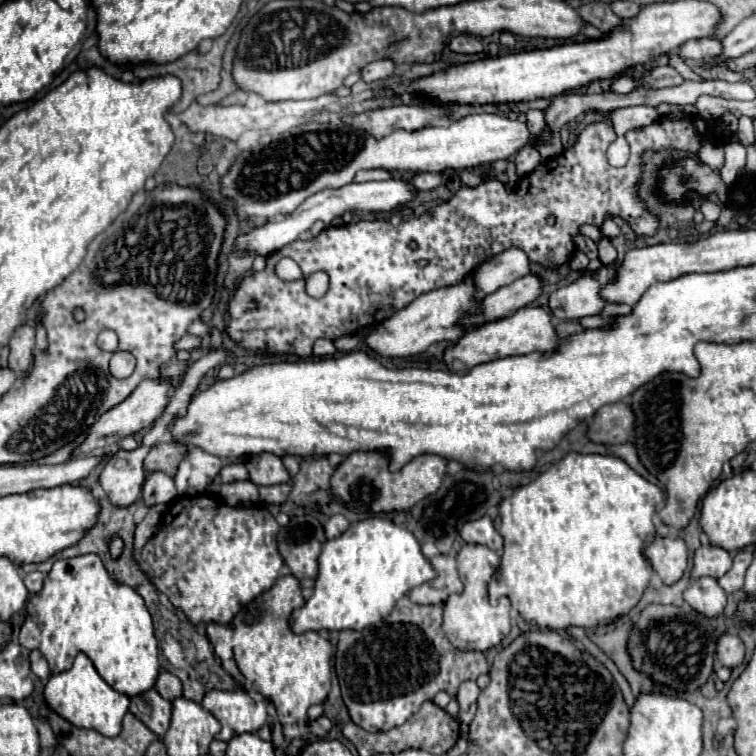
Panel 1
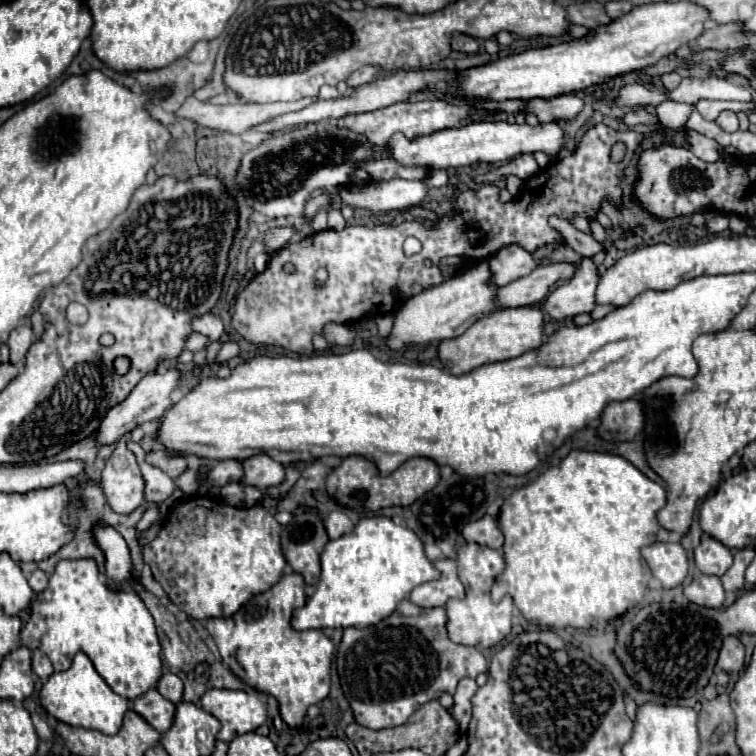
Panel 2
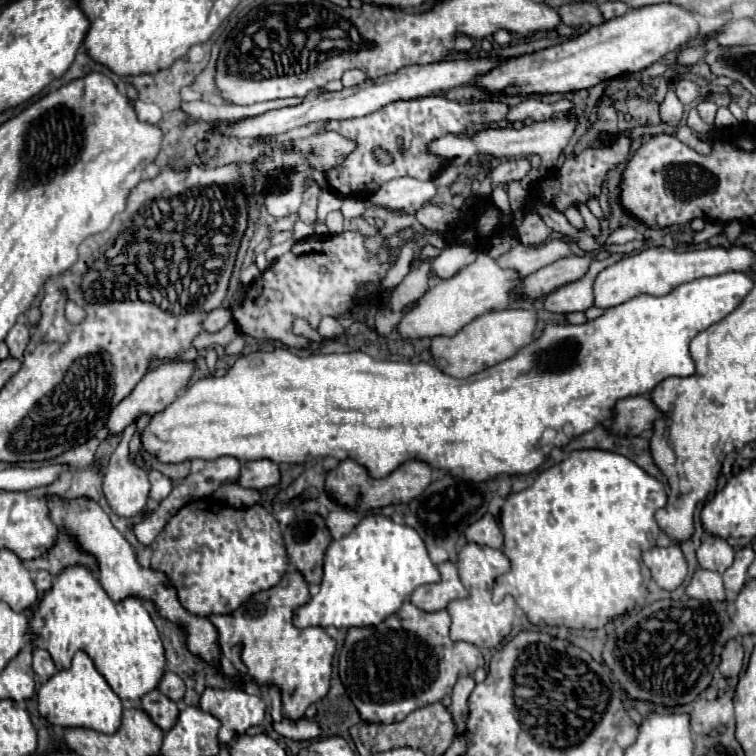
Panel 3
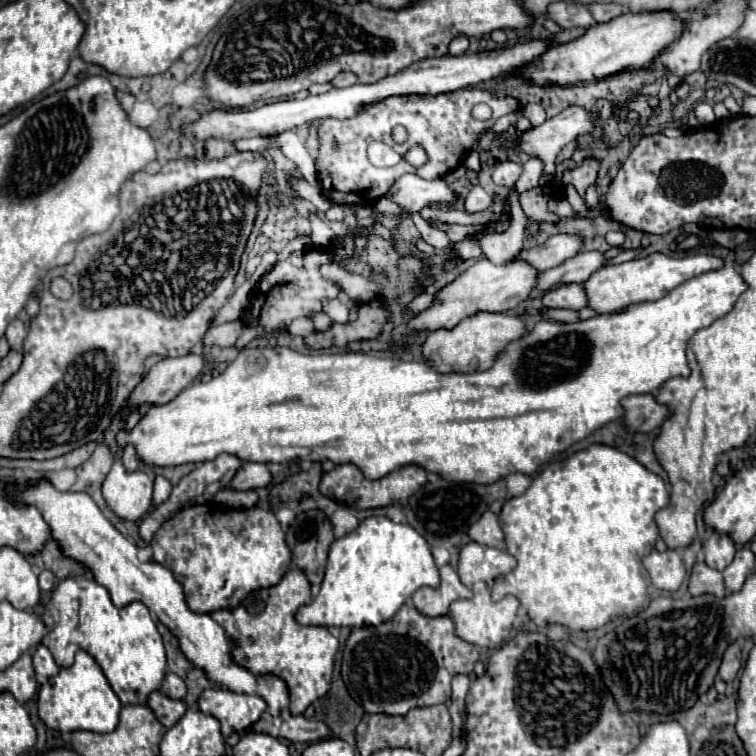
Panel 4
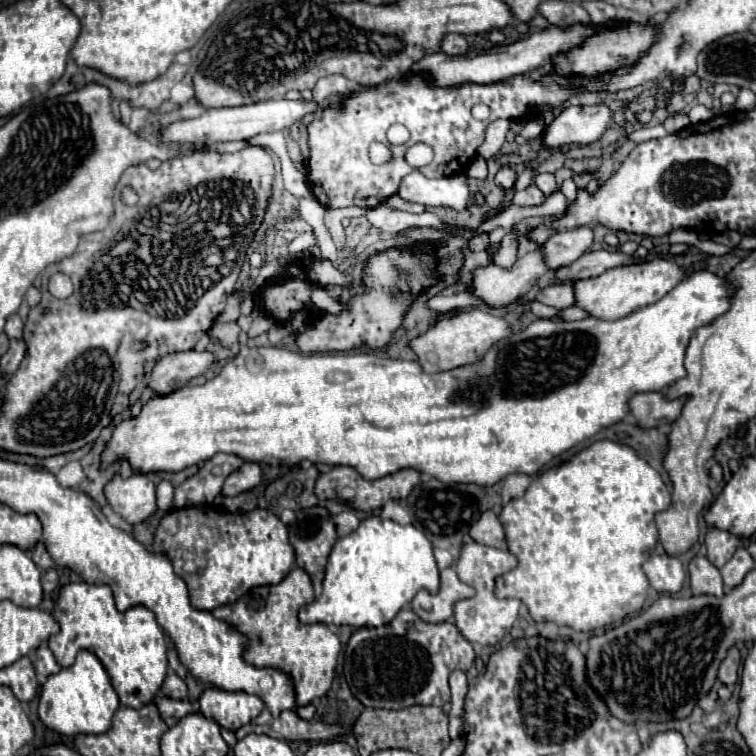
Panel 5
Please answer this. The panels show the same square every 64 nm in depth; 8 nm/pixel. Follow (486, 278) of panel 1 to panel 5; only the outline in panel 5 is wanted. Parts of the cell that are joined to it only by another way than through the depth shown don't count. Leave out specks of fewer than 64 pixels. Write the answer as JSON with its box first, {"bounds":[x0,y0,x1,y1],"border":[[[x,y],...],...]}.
{"bounds":[540,226,592,270],"border":[[[580,226],[566,232],[556,232],[540,246],[540,252],[544,256],[544,264],[548,264],[550,270],[556,270],[580,258],[590,244],[592,244],[592,228]]]}

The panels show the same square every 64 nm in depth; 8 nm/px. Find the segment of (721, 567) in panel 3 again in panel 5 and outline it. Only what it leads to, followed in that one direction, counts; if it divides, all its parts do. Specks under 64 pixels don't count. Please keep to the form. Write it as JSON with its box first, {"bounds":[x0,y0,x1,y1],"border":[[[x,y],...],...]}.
{"bounds":[706,528,740,568],"border":[[[712,528],[708,534],[706,534],[706,558],[716,566],[716,568],[722,568],[736,552],[740,540],[726,532],[726,530],[718,530],[718,528]]]}

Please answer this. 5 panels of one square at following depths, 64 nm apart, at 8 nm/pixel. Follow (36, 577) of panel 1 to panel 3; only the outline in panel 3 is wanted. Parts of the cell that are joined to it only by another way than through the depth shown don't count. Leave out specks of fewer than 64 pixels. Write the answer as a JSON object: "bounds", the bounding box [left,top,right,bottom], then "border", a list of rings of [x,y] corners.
{"bounds":[34,570,52,594],"border":[[[38,570],[36,574],[34,574],[34,584],[36,584],[36,590],[42,594],[42,592],[46,592],[48,588],[50,588],[50,580],[52,580],[52,576],[46,572],[46,570]]]}

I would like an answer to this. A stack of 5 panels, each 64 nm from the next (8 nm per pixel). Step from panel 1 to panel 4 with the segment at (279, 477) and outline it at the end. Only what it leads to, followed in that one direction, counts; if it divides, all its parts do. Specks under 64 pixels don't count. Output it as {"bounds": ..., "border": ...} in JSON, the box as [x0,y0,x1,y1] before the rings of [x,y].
{"bounds":[232,462,272,490],"border":[[[242,462],[240,470],[232,480],[234,490],[256,490],[266,488],[272,482],[272,474],[262,462]]]}

